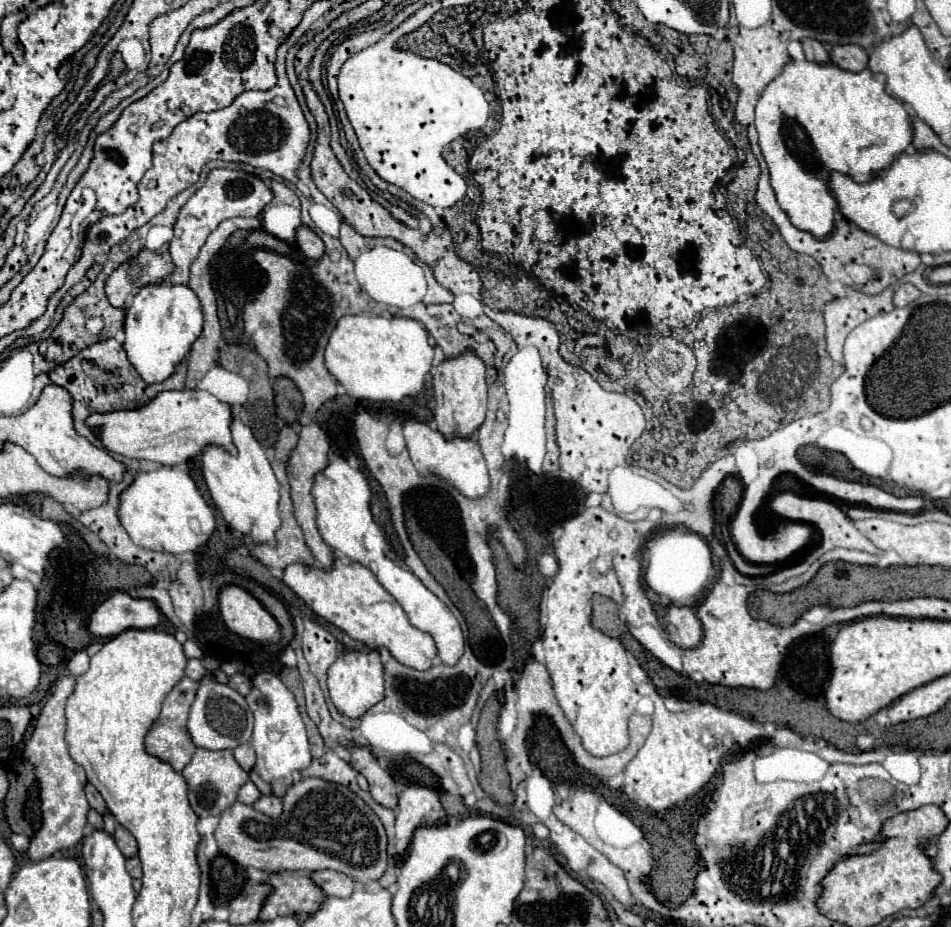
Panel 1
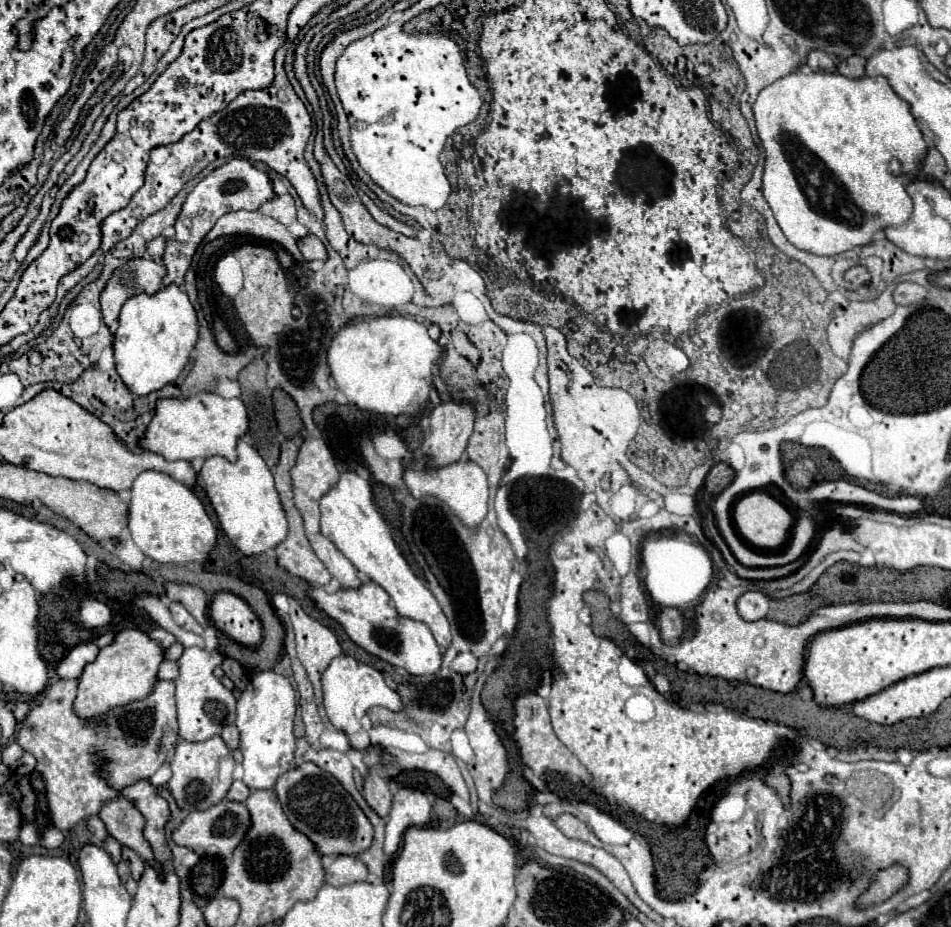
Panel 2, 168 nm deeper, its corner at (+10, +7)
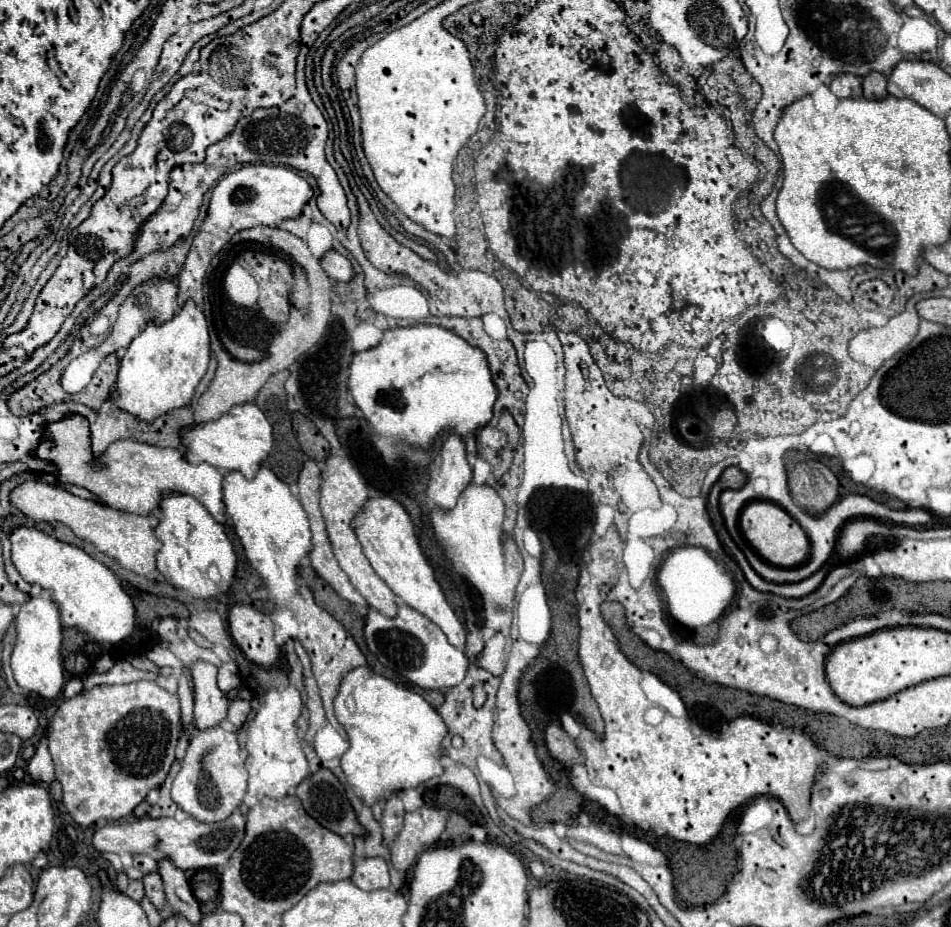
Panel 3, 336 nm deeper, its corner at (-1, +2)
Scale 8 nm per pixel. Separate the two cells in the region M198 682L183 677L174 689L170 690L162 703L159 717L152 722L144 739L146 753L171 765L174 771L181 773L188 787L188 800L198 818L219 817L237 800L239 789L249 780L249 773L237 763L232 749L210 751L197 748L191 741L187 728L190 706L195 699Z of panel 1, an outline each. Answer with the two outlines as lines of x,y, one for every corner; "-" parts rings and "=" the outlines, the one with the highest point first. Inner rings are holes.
183,677
174,689
170,690
165,701
162,703
161,713
159,717
152,722
150,730
144,739
146,753
153,757
158,757
158,760
164,761
167,765
171,765
174,771
181,773
190,762
196,748
191,741
190,733
187,728
187,718
190,712
190,706
195,699
195,690
198,689
198,682
191,680
189,677
=
196,748
194,756
181,771
188,787
188,800
198,818
219,817
237,800
239,789
249,780
249,773
237,763
232,749
210,751

